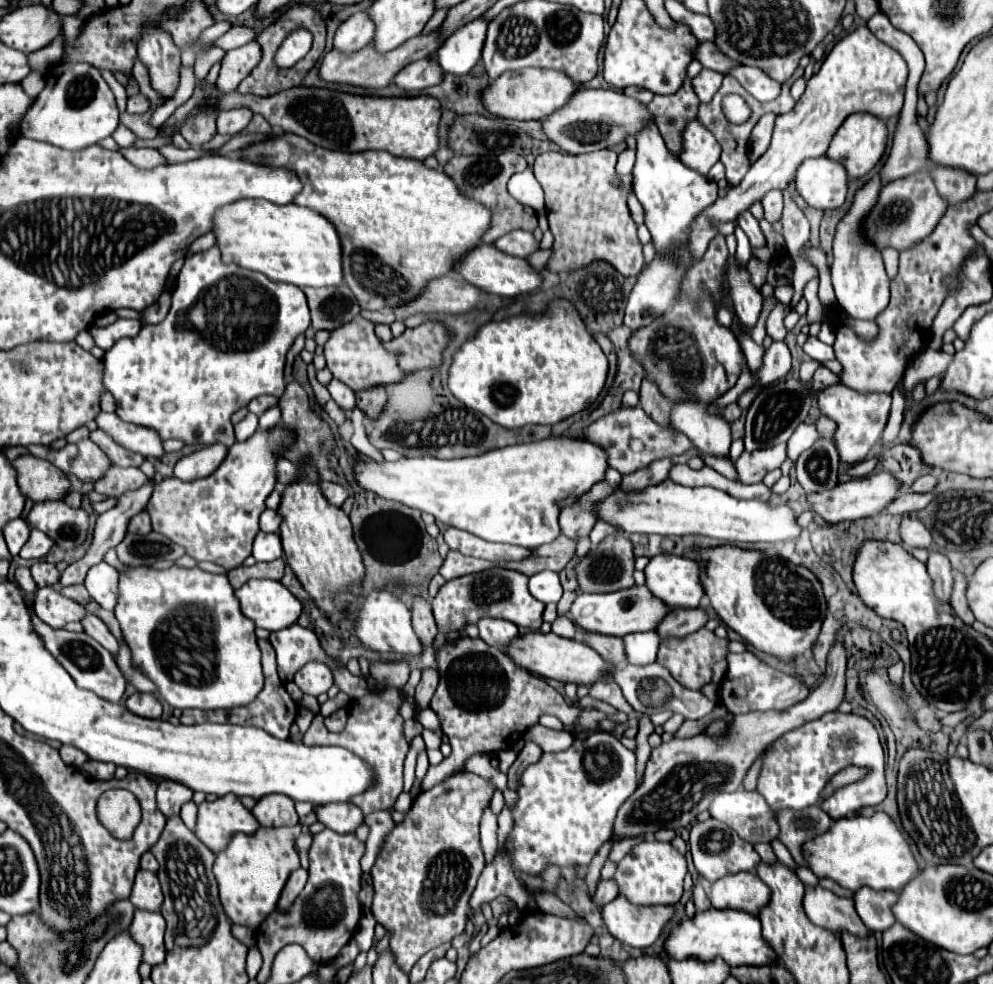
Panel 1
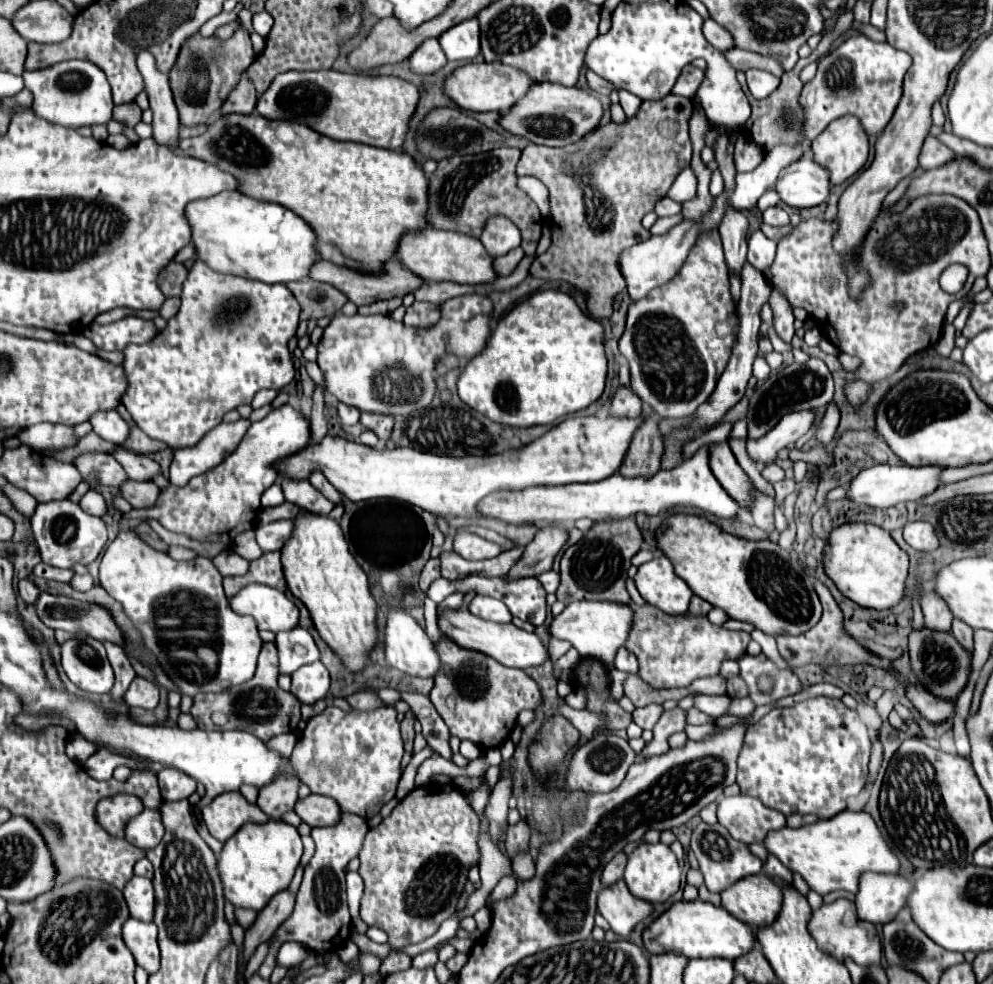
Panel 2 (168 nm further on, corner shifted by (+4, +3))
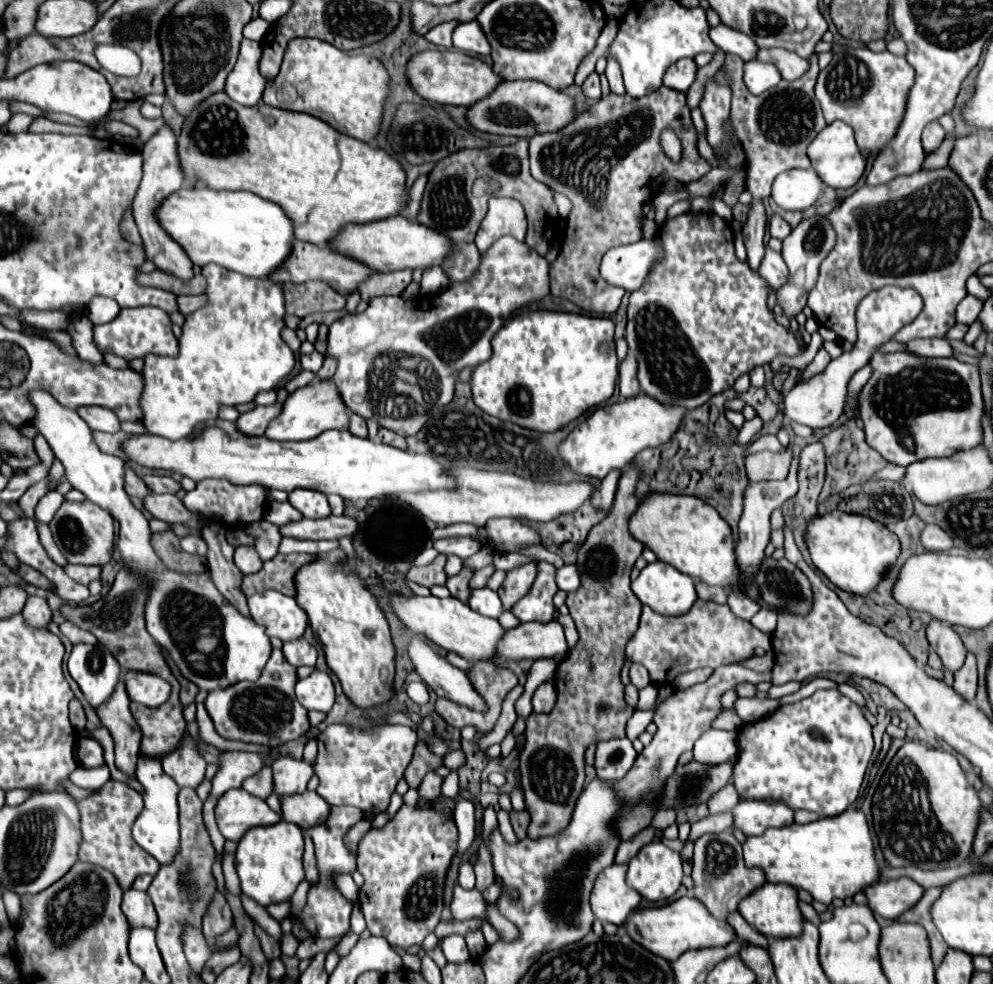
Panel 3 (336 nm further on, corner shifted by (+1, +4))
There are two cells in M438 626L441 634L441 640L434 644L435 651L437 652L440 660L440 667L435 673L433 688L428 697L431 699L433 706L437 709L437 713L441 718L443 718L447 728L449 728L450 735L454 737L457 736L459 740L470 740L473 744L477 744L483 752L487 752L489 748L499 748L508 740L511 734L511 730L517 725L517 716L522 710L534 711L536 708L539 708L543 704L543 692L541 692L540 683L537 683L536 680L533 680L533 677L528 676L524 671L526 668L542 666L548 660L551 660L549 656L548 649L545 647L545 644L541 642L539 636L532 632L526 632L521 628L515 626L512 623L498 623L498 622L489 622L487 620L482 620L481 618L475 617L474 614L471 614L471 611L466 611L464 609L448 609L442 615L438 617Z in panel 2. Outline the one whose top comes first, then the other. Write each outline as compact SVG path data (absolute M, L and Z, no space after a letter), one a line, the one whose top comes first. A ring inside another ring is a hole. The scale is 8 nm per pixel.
M448 609L438 617L438 624L440 632L458 646L487 654L505 667L526 669L542 666L551 660L548 649L537 634L526 632L512 623L489 622L475 617L471 611Z
M445 634L434 644L440 660L433 688L428 697L443 718L450 735L470 740L483 752L499 748L508 740L522 710L534 711L543 704L540 683L524 669L509 668L478 650L465 649Z

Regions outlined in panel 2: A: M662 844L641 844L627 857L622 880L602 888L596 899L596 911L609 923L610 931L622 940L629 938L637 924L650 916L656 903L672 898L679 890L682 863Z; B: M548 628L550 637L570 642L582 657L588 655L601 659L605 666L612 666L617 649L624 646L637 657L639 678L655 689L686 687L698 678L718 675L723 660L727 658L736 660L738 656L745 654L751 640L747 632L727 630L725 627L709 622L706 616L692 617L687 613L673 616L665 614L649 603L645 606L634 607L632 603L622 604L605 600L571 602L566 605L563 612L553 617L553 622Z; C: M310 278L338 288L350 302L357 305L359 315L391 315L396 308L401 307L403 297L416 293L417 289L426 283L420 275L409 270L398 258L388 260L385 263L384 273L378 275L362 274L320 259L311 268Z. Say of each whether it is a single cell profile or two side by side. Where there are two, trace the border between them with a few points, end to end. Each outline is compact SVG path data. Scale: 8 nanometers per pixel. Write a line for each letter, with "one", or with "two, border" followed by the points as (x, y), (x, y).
A: two, border (623, 879), (626, 887), (635, 896), (649, 901), (653, 905)
B: two, border (634, 607), (632, 625), (624, 645)
C: two, border (402, 297), (396, 296), (358, 307)

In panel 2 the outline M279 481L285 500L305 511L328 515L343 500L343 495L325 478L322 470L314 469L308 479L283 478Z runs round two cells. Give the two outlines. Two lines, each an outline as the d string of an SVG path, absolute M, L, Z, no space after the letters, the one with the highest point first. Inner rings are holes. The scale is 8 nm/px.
M314 469L309 473L308 480L312 483L312 486L315 486L317 490L322 492L323 495L327 495L329 500L335 503L335 505L339 504L341 500L343 500L343 495L341 495L335 486L325 478L322 470Z
M283 478L279 480L287 502L296 504L299 509L328 515L335 503L327 495L317 490L308 479Z

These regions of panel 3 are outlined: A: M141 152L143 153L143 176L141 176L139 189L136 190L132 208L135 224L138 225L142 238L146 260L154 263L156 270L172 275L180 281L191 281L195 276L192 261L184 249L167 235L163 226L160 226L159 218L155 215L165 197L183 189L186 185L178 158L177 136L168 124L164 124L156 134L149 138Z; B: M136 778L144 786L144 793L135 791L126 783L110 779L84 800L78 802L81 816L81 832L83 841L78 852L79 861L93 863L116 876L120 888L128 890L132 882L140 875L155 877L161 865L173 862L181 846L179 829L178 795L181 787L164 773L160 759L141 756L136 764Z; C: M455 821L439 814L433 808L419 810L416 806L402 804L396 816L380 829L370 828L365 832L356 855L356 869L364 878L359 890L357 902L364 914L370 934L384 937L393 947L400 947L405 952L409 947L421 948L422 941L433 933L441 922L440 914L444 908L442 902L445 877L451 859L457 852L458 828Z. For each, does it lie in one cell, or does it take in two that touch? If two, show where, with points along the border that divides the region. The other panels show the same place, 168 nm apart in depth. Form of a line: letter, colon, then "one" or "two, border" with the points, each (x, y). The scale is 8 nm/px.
A: one
B: two, border (141, 794), (143, 807), (132, 823), (131, 836), (160, 866)
C: one

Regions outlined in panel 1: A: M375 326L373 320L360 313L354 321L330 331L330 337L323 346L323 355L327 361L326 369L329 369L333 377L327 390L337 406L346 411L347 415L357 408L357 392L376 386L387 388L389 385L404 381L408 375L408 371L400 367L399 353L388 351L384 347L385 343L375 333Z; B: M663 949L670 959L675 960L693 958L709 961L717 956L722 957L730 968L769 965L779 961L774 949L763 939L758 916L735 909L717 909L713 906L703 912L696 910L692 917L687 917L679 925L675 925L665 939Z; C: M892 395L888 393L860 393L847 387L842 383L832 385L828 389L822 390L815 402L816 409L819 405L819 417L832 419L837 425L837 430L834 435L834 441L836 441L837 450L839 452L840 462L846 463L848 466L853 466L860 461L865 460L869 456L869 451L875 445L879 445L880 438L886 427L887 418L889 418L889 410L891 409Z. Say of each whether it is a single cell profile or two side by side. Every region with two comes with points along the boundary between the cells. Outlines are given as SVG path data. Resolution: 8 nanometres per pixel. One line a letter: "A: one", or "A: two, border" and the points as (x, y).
A: two, border (333, 378), (345, 384), (355, 394)
B: one
C: one

